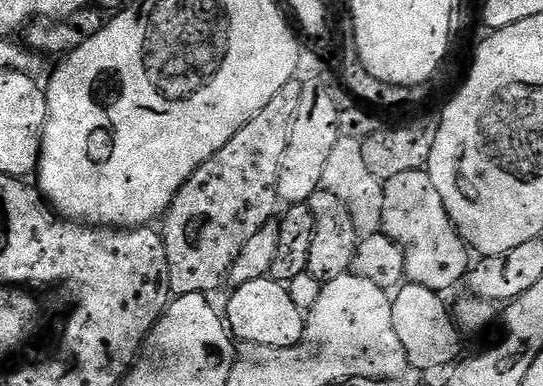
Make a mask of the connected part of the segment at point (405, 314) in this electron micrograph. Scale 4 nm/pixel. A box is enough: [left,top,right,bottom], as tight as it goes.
[392,283,459,370]

